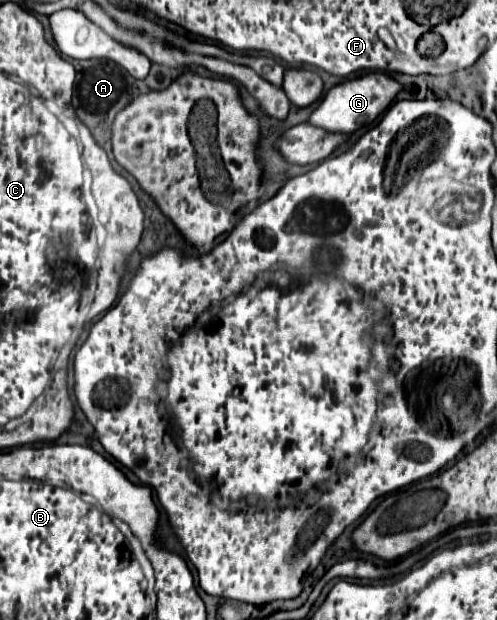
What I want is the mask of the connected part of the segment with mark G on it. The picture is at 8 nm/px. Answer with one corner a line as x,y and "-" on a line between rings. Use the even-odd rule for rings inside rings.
369,72
365,76
345,80
337,86
333,86
325,94
325,100
311,114
309,122
325,128
327,132
355,132
361,126
371,124
393,102
393,98
399,92
401,92
401,84
397,80
393,80
391,76
387,76
383,72

